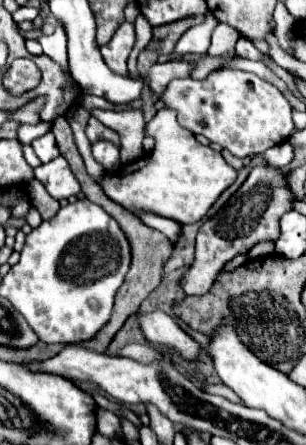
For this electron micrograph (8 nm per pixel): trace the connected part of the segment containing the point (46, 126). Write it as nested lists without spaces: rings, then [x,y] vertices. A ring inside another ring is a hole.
[[[50,120],[50,122],[34,124],[34,126],[30,126],[30,124],[22,124],[22,126],[18,128],[18,140],[20,140],[22,144],[30,144],[36,136],[46,134],[50,128],[52,128],[52,120]]]

